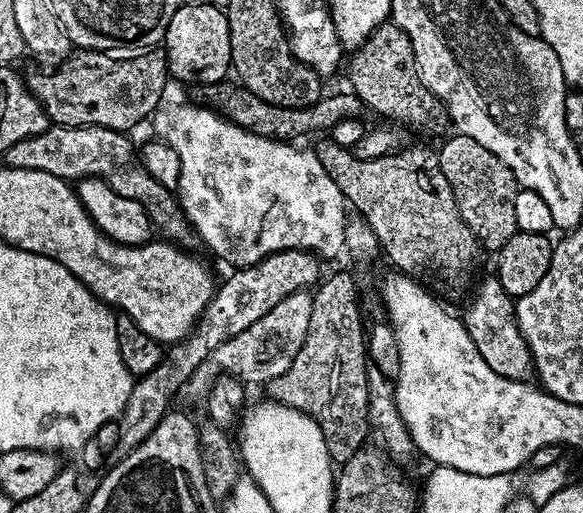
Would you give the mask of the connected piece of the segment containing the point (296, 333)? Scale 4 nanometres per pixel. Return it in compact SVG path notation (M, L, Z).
M299 290L282 304L274 304L262 320L255 324L250 324L246 332L238 332L234 340L226 340L226 344L218 344L214 352L191 376L184 385L183 397L188 397L190 401L196 402L207 399L208 392L221 374L231 374L234 378L239 378L245 384L251 382L264 382L271 384L275 378L282 376L290 364L294 364L294 356L302 352L302 344L306 344L306 332L310 332L310 314L313 312L313 302L315 297L308 290Z

